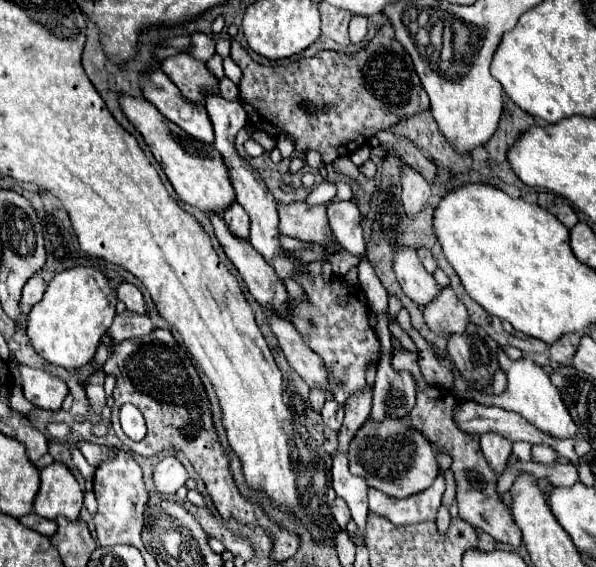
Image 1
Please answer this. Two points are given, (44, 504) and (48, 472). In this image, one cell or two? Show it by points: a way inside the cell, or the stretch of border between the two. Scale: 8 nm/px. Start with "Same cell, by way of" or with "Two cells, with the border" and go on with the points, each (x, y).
Same cell, by way of (45, 488)

